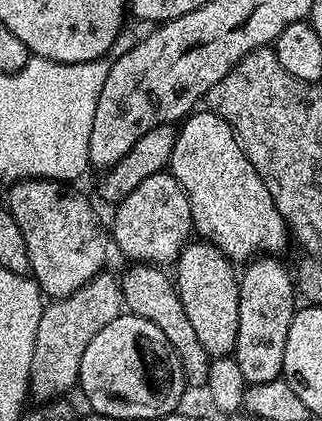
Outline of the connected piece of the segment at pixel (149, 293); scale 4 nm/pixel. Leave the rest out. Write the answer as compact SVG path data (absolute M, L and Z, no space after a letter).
M131 264L128 267L128 270L121 274L124 307L130 313L149 320L149 324L157 324L157 328L165 332L165 340L181 360L181 372L188 387L192 391L202 391L207 384L212 355L208 347L203 346L201 340L197 340L197 332L193 332L193 324L189 324L189 316L181 304L174 281L169 277L168 271L167 274L163 271L166 269L155 264Z

